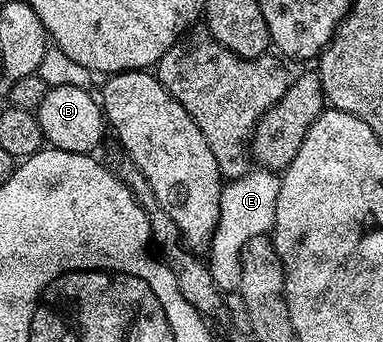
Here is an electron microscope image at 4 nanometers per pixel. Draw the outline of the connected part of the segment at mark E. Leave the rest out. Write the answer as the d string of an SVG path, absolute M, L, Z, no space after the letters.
M255 168L243 177L230 179L222 187L219 224L207 251L209 271L222 292L238 291L241 285L240 254L247 241L272 231L280 186L280 177L274 171Z

